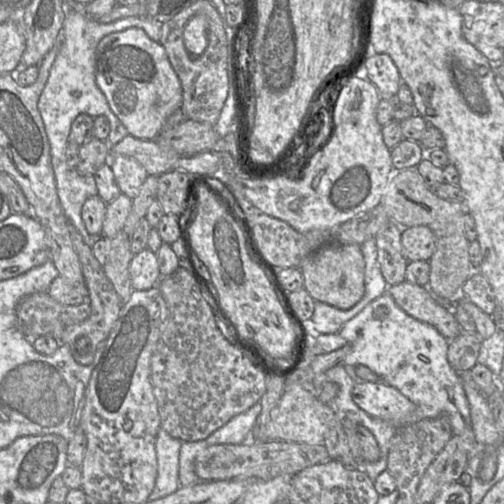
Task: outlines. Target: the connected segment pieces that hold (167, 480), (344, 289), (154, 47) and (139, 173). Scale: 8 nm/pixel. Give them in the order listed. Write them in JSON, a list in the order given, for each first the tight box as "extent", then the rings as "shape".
[{"extent":[148,427,182,501],"shape":[[[162,427],[158,430],[155,442],[157,476],[148,501],[166,497],[180,488],[179,452],[182,442],[170,436]]]},{"extent":[299,243,365,310],"shape":[[[328,243],[303,259],[299,266],[303,287],[315,301],[341,310],[356,305],[365,292],[365,261],[358,244]]]},{"extent":[96,27,183,140],"shape":[[[136,27],[114,32],[103,37],[96,48],[96,84],[104,93],[113,113],[133,137],[153,140],[163,130],[167,118],[180,109],[183,90],[180,79],[173,69],[162,44],[153,41],[147,33]]]},{"extent":[109,155,148,199],"shape":[[[124,155],[112,156],[109,164],[121,193],[134,199],[148,176],[145,168],[135,159]]]}]

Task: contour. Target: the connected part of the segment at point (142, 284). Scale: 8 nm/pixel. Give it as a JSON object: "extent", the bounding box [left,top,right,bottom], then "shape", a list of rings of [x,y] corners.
{"extent":[128,248,161,290],"shape":[[[149,248],[133,255],[128,269],[133,290],[149,290],[161,278],[157,255]]]}

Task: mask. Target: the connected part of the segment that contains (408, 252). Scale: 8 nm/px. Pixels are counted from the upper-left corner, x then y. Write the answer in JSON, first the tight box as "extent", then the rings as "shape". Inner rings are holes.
{"extent":[401,226,436,261],"shape":[[[413,226],[402,232],[401,243],[408,261],[429,261],[435,251],[436,237],[427,226]]]}

